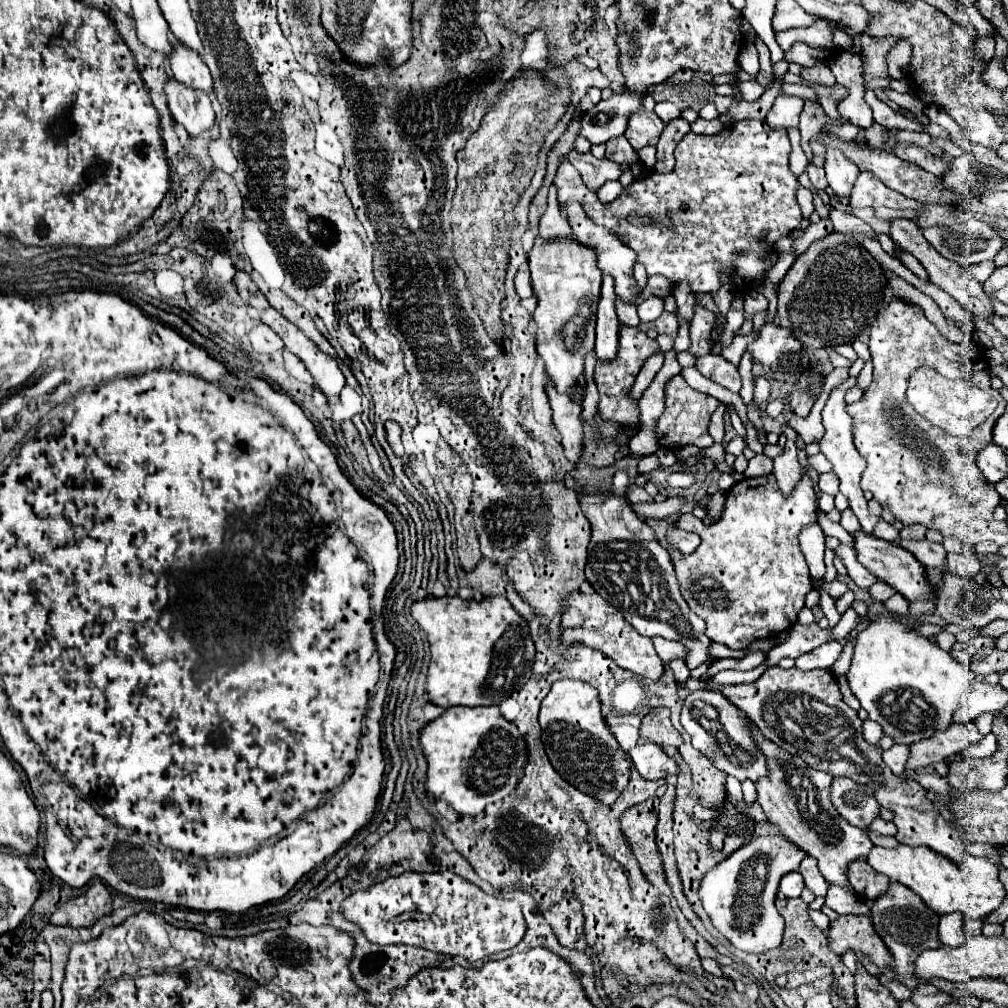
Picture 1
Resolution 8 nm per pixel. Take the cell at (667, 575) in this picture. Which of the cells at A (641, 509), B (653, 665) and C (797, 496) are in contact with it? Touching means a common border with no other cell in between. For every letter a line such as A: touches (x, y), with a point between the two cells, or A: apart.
A: touches (634, 511)
B: touches (622, 615)
C: touches (684, 598)

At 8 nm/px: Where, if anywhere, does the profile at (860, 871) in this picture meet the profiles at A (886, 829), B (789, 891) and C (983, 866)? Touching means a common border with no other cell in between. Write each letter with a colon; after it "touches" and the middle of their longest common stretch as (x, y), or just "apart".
A: apart
B: apart
C: touches (876, 870)

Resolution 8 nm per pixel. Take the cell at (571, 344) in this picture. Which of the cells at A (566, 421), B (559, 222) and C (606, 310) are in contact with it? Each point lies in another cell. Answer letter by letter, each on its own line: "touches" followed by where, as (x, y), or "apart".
A: touches (560, 392)
B: touches (555, 237)
C: touches (596, 312)

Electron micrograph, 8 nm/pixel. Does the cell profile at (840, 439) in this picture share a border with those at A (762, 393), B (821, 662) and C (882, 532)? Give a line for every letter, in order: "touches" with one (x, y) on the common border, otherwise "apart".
A: apart
B: apart
C: touches (876, 525)

